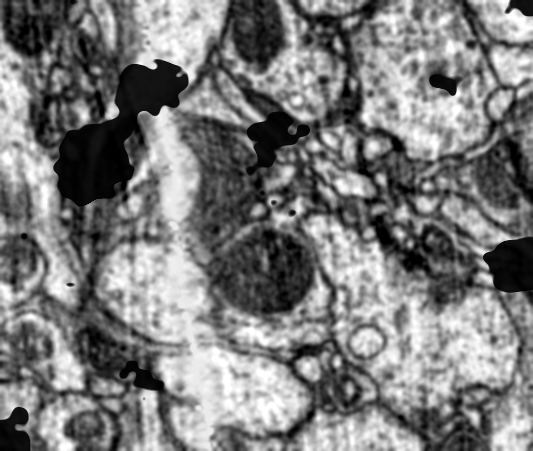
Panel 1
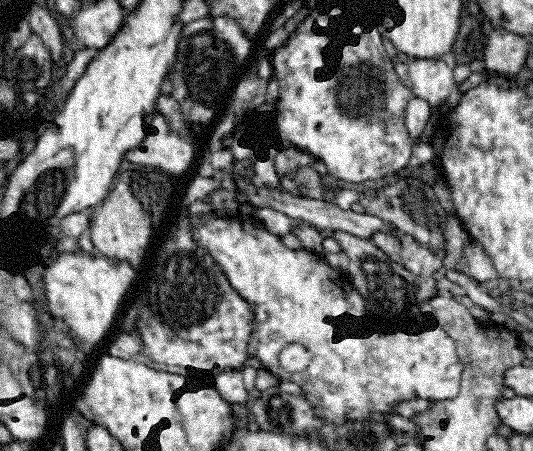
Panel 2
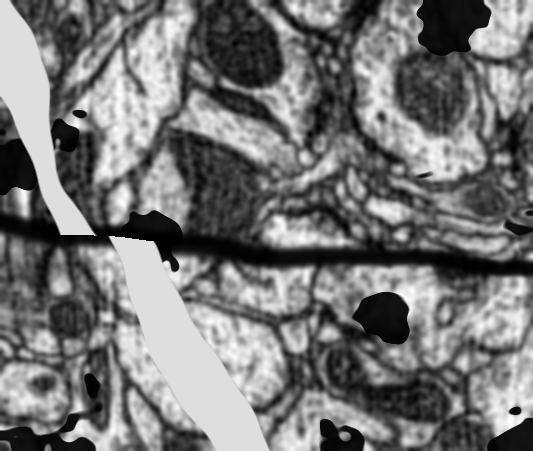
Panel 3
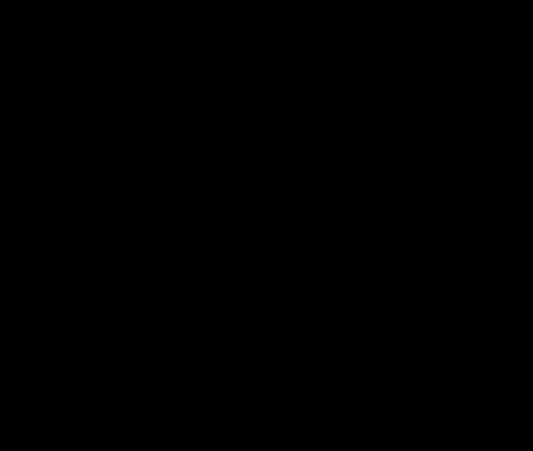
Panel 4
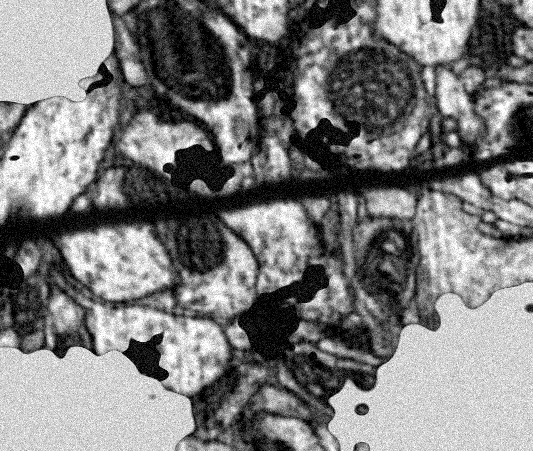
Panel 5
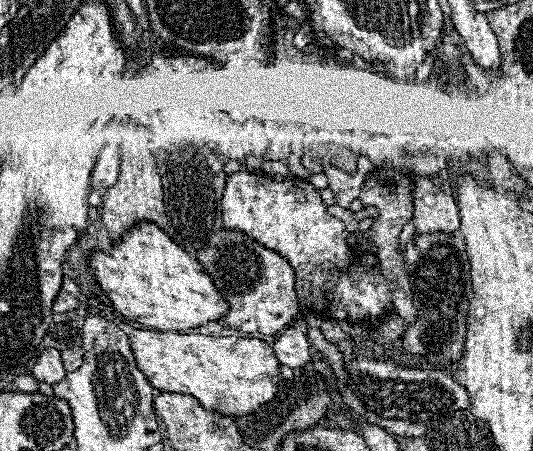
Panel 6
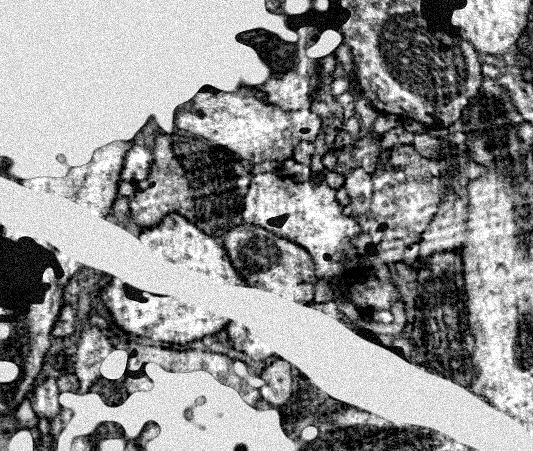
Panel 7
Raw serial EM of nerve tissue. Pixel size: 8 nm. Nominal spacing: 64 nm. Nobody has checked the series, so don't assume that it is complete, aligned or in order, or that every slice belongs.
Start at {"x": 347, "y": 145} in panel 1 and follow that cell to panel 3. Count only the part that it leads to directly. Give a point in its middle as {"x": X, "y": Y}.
{"x": 359, "y": 192}

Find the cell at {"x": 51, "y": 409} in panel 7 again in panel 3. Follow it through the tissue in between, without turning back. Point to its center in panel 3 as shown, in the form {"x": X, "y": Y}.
{"x": 44, "y": 341}

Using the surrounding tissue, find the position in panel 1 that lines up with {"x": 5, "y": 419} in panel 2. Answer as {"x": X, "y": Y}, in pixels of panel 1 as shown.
{"x": 51, "y": 377}

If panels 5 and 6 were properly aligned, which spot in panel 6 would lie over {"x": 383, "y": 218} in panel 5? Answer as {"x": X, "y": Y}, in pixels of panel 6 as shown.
{"x": 430, "y": 224}

